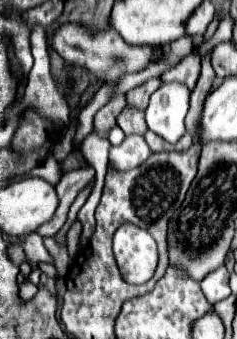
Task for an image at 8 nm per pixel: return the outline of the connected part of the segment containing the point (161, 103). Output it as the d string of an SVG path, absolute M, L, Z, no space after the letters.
M167 82L151 94L145 110L149 130L175 144L185 134L185 116L189 112L189 88L179 82Z

